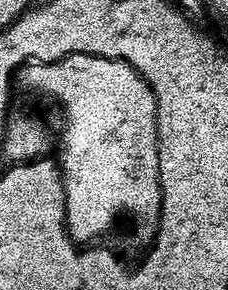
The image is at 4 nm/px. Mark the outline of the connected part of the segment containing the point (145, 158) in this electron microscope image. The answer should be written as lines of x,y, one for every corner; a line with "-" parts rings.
70,54
61,60
53,60
50,64
38,64
29,62
19,69
18,80
25,84
32,92
41,92
44,96
53,96
64,107
64,129
60,132
60,177
64,180
64,223
69,236
73,241
88,240
84,242
96,242
103,234
109,245
117,246
123,240
132,240
132,244
141,250
147,249
156,239
156,229
160,223
160,163
158,162
157,138
156,138
156,95
152,88
142,79
125,60
114,58
102,58
90,54

